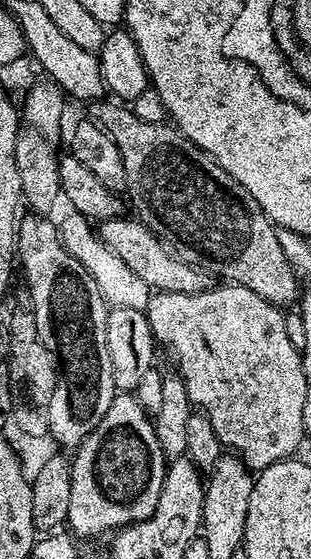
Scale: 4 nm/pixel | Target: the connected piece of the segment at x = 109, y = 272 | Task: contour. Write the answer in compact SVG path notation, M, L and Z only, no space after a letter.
M74 211L68 212L68 216L60 220L63 243L68 256L73 258L86 270L94 283L96 290L106 304L130 307L133 310L144 312L151 300L151 292L145 287L141 279L138 279L127 265L127 261L113 249L112 251L93 233L94 228L85 216Z

